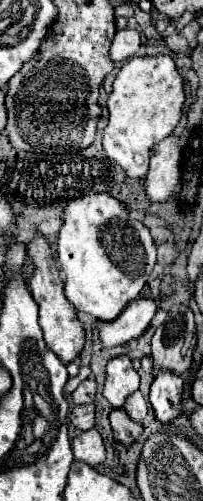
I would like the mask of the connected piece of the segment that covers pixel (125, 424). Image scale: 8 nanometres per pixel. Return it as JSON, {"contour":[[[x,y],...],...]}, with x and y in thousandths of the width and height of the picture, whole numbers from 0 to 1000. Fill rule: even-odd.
{"contour":[[[562,814],[542,822],[542,846],[562,858],[562,874],[581,882],[601,882],[611,890],[650,886],[680,870],[680,862],[700,862],[690,846],[660,846],[660,838],[640,838],[640,830],[621,830],[611,814]]]}

